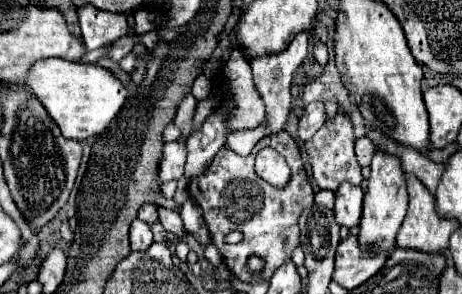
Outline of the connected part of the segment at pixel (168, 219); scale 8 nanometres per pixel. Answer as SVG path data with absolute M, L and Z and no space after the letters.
M159 206L159 208L157 208L157 214L159 214L159 222L163 224L163 228L165 228L167 232L173 232L173 234L177 234L177 236L183 236L185 228L183 228L183 222L181 222L179 212L167 210L167 208Z

